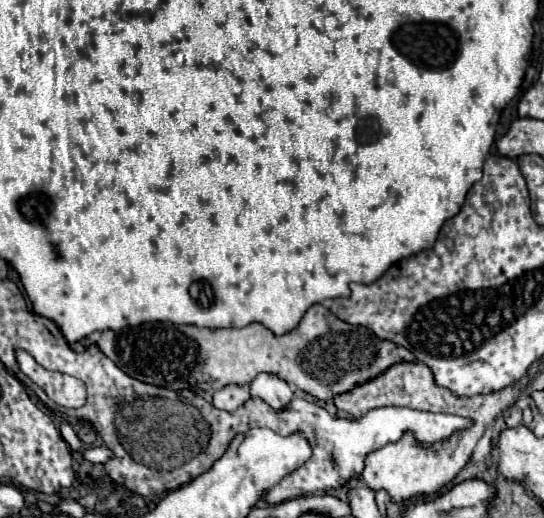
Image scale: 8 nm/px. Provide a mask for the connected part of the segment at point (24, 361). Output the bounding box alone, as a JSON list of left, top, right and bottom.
[16,350,86,408]

